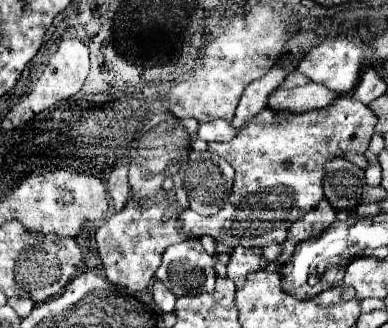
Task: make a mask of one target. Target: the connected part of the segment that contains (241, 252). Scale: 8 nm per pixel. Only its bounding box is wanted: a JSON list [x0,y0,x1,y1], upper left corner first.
[227,247,267,289]

